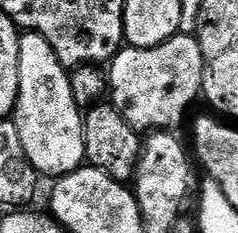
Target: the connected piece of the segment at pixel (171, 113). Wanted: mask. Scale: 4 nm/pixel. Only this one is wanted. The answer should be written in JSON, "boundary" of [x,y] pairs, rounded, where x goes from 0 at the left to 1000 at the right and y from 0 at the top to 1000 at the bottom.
{"boundary":[[[807,150],[718,159],[643,210],[525,202],[445,296],[462,442],[580,562],[739,562],[790,464],[857,378],[857,240],[840,180]]]}

